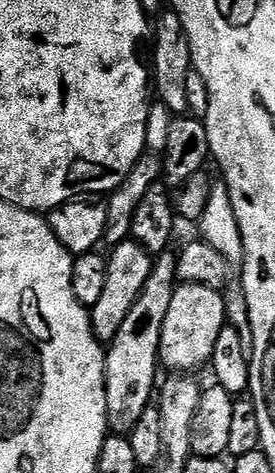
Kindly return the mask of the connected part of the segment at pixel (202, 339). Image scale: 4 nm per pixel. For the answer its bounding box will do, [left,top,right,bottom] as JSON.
[159,283,227,373]

